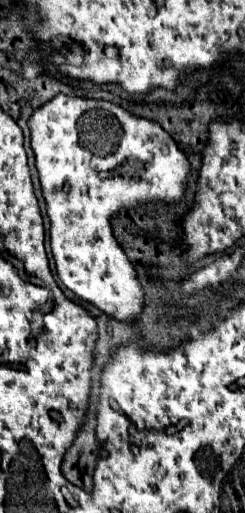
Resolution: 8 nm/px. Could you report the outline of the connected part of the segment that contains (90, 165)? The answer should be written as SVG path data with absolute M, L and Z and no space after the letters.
M58 94L34 110L28 120L28 128L50 218L50 246L54 262L58 262L58 278L84 302L90 302L120 322L130 322L142 310L142 288L132 262L112 236L108 216L114 216L124 208L146 206L150 202L180 200L190 172L188 158L178 150L170 134L164 132L160 124L134 116L122 106L106 100Z

